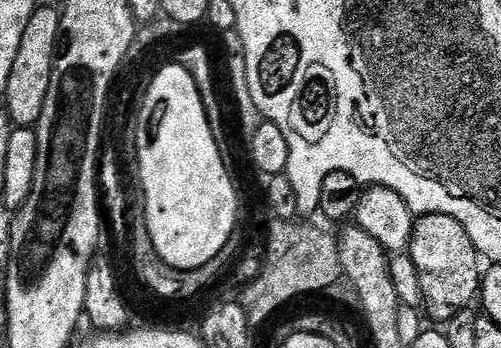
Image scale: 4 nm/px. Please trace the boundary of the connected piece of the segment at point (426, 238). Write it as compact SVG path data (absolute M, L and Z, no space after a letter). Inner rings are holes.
M443 214L421 215L414 223L408 255L414 262L415 272L419 274L425 309L430 309L432 317L439 318L442 322L450 322L463 307L469 307L479 297L484 270L482 266L478 267L480 255L460 220ZM442 274L450 274L450 279L446 282L447 287L438 286ZM453 297L458 298L459 303L454 302Z

